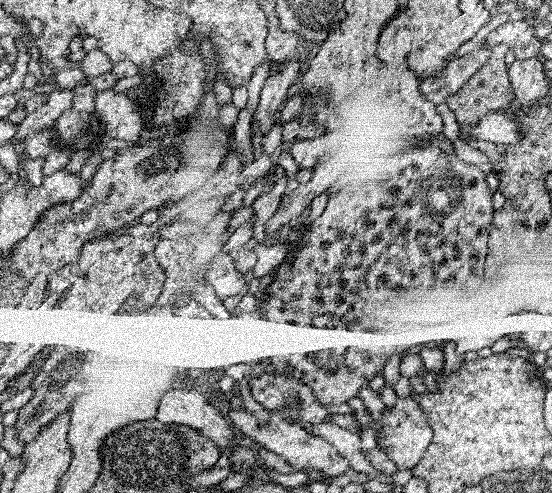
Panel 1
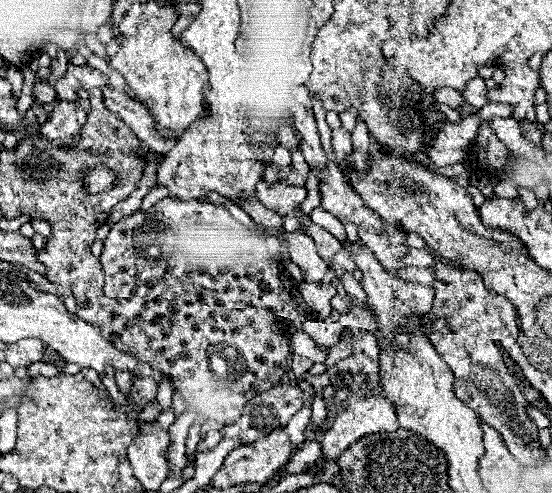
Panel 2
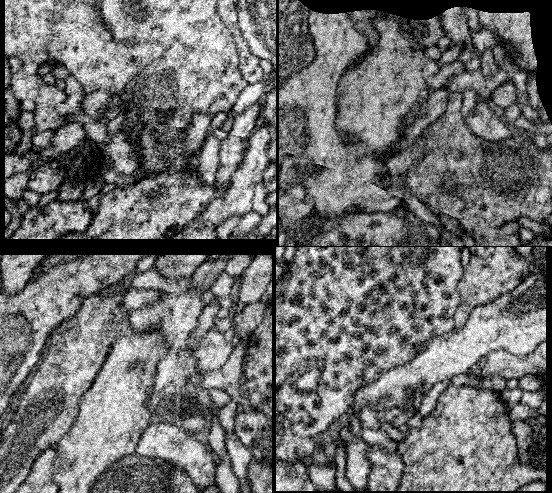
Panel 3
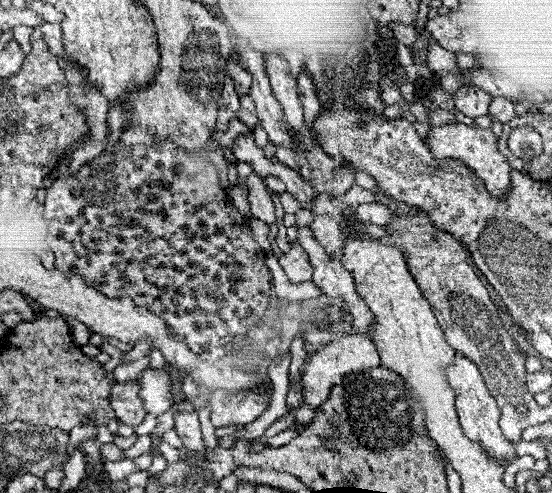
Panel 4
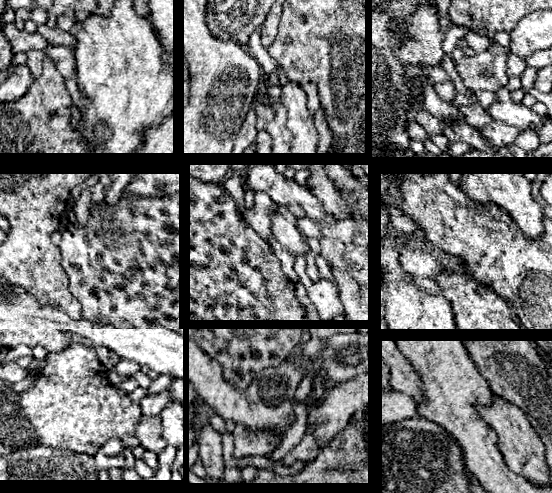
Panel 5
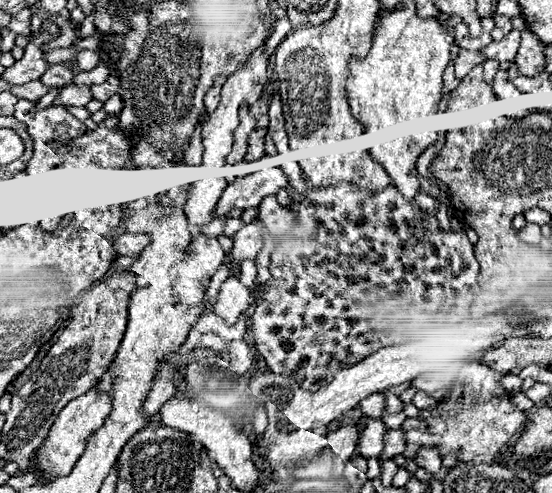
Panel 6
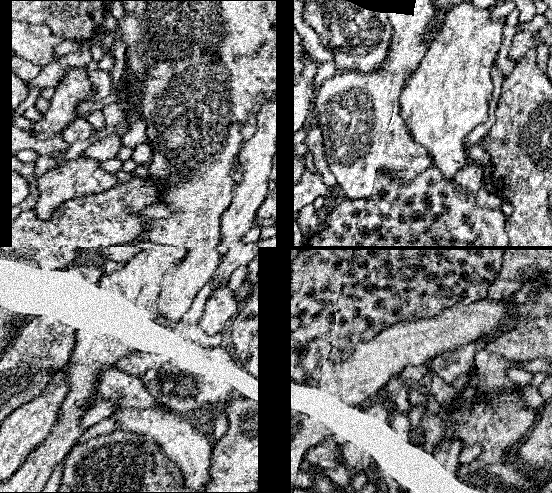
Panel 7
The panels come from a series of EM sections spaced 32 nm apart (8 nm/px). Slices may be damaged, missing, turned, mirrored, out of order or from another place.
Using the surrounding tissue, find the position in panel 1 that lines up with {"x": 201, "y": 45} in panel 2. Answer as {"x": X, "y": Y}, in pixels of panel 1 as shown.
{"x": 381, "y": 16}

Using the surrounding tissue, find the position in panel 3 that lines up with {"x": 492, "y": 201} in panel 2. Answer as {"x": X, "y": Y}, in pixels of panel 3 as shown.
{"x": 80, "y": 209}

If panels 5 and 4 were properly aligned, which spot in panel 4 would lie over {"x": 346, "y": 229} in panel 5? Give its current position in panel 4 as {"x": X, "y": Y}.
{"x": 319, "y": 202}

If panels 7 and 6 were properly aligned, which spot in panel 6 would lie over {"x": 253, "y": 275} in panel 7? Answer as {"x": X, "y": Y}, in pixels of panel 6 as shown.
{"x": 265, "y": 271}

